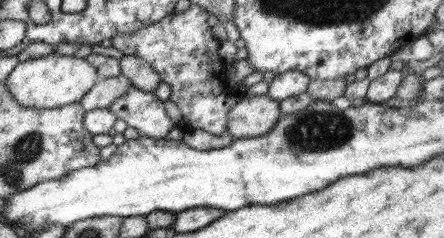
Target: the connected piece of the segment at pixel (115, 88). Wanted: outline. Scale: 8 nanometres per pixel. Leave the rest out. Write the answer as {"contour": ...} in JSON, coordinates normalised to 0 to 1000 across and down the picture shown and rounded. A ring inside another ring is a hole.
{"contour":[[[277,311],[232,340],[218,336],[216,357],[180,416],[178,433],[191,466],[243,454],[259,412],[282,399],[291,361],[295,361],[293,340]]]}

